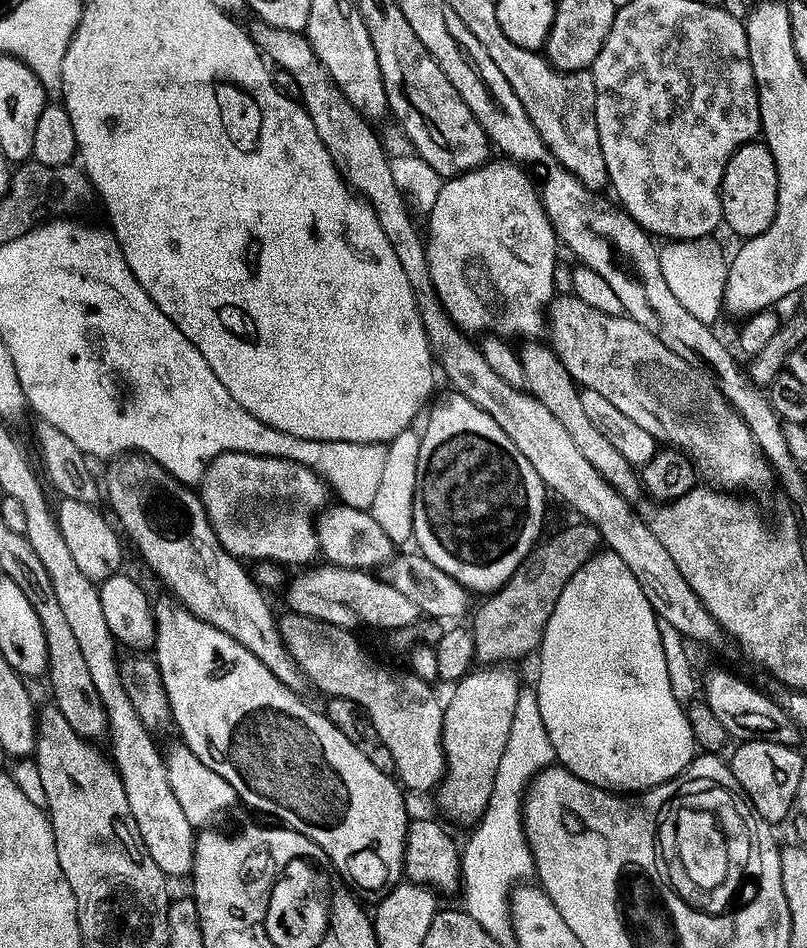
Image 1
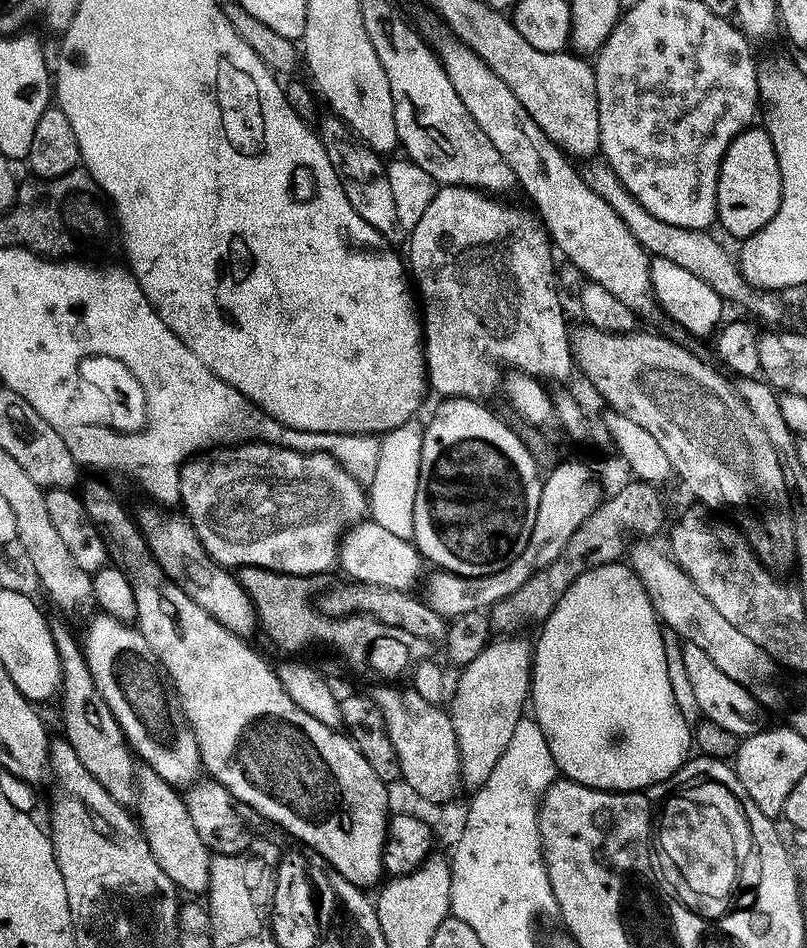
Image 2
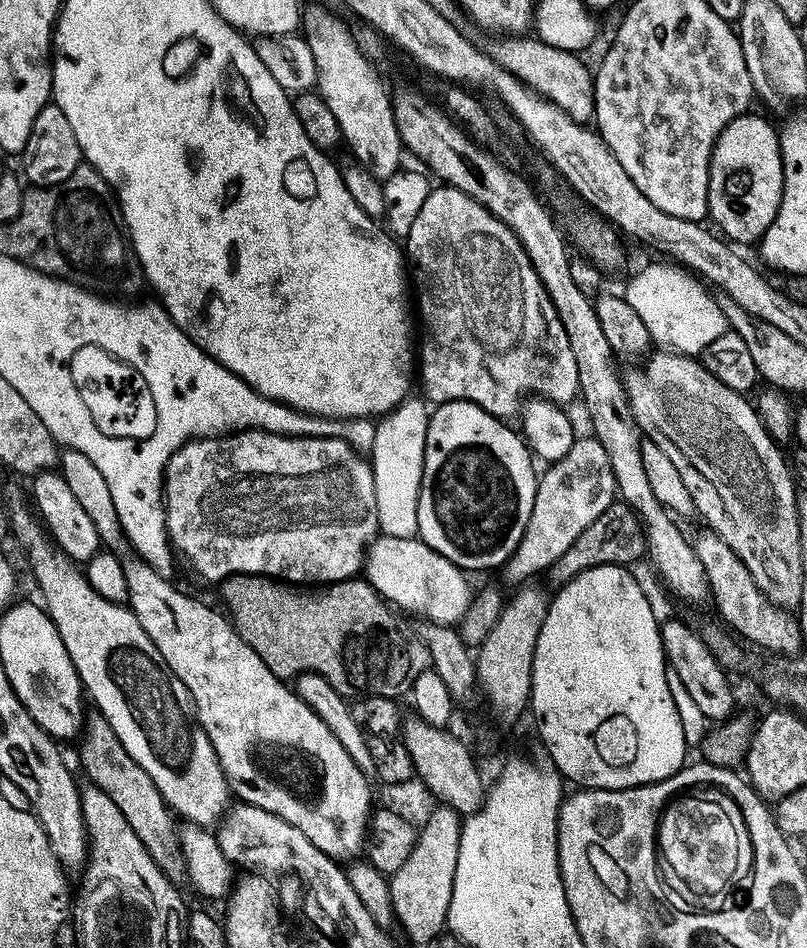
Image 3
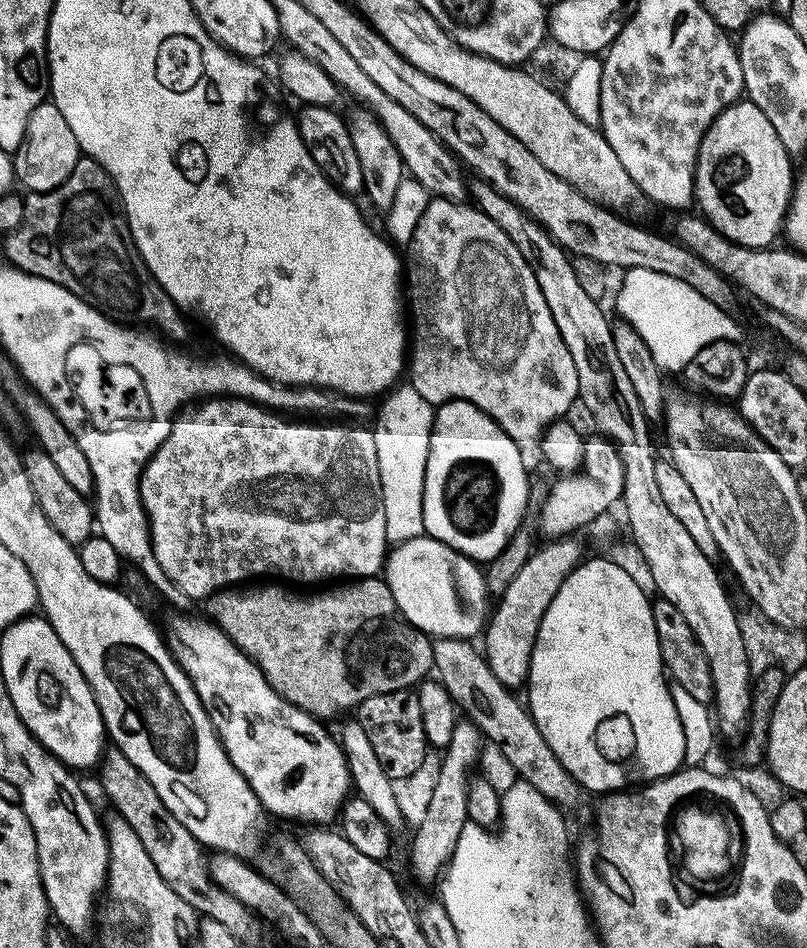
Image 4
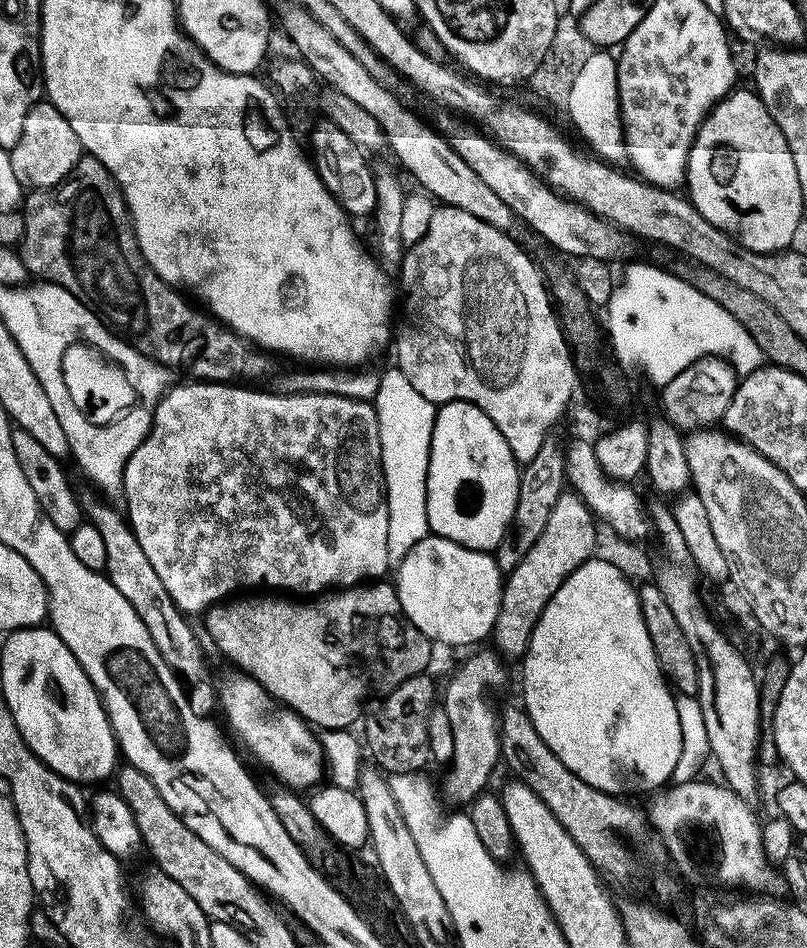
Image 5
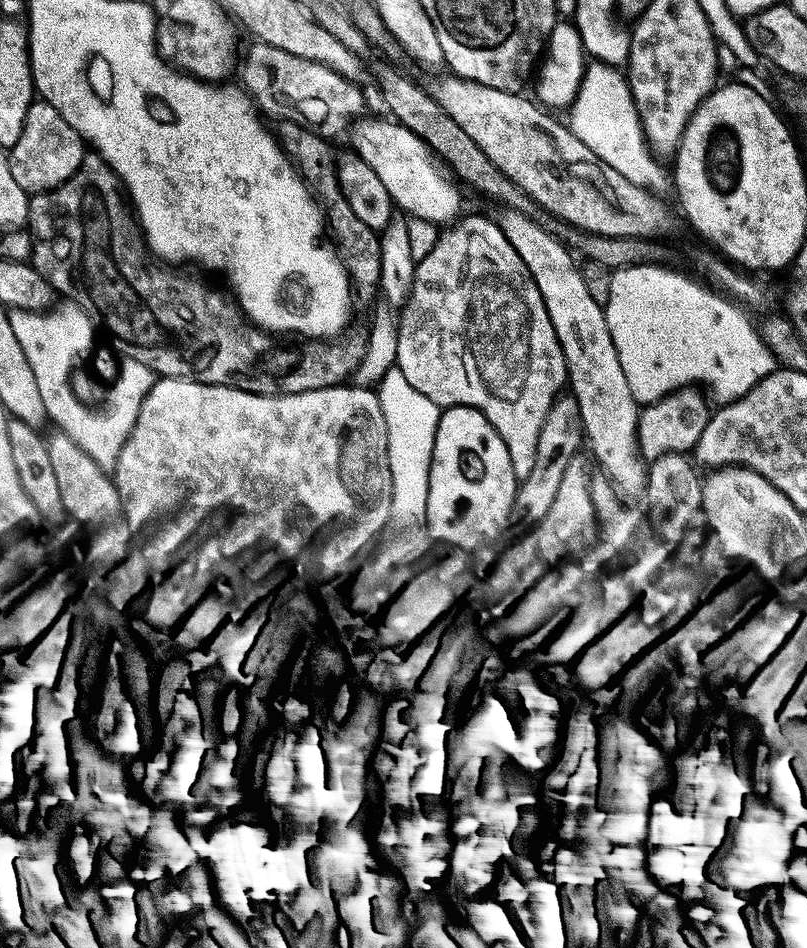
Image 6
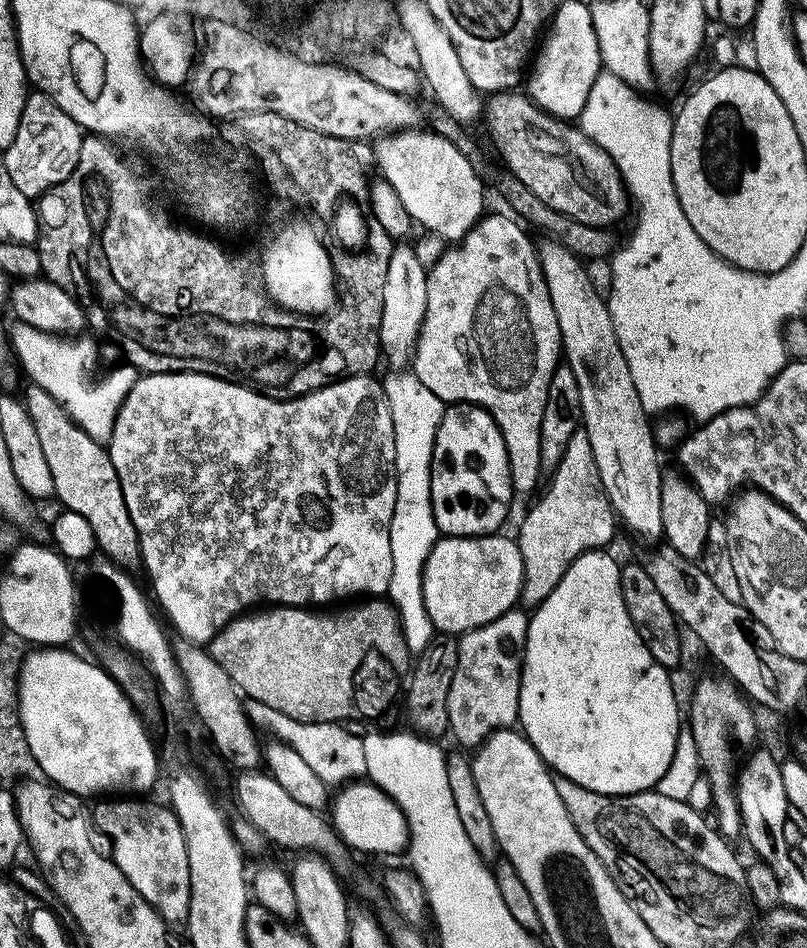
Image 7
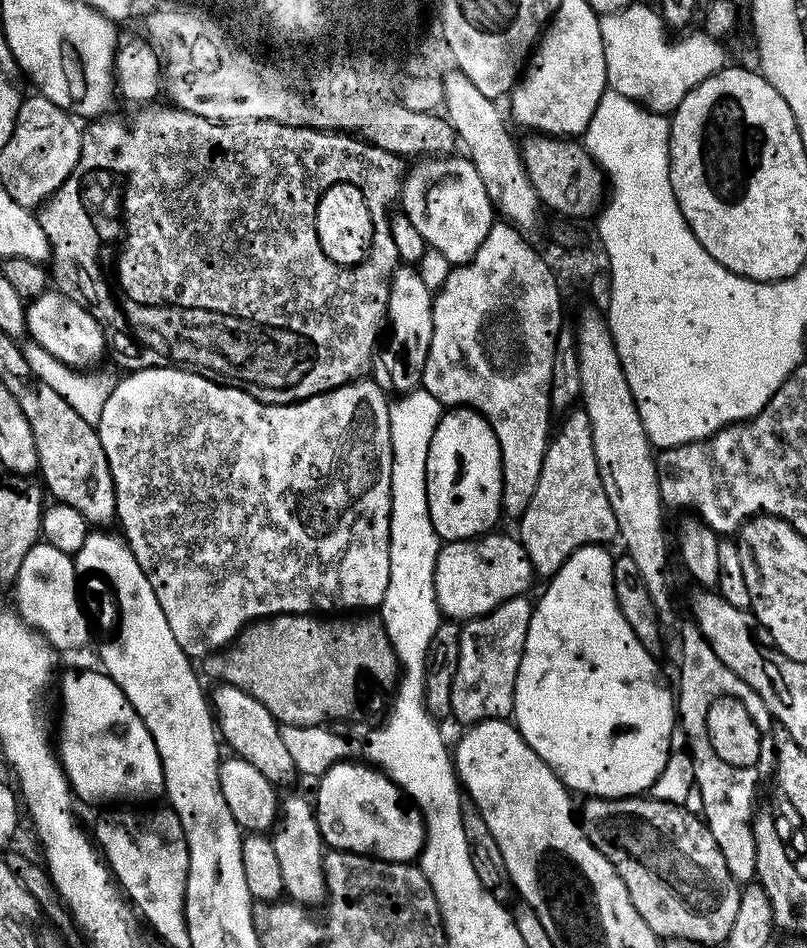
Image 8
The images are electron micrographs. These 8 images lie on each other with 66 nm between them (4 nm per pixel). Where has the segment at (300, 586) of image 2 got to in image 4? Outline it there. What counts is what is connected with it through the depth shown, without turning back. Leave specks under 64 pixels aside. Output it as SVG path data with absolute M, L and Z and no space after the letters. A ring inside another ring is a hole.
M380 576L352 578L347 582L340 582L335 586L325 587L328 588L325 592L316 592L320 590L309 591L312 592L309 596L303 596L300 593L303 591L293 590L291 587L281 586L276 582L260 582L257 584L260 584L257 588L248 588L252 586L229 586L221 588L220 591L214 594L210 594L203 601L203 615L211 620L212 623L218 625L228 635L230 642L234 642L234 646L238 646L238 650L245 652L256 663L258 670L262 670L266 682L270 682L270 686L283 700L298 706L302 711L315 716L321 722L328 722L331 716L336 716L339 712L351 713L359 704L366 702L366 698L374 698L374 694L390 694L394 690L402 690L403 688L415 689L433 671L432 640L428 634L420 632L401 614L398 606L395 604L391 590L388 589L386 580Z

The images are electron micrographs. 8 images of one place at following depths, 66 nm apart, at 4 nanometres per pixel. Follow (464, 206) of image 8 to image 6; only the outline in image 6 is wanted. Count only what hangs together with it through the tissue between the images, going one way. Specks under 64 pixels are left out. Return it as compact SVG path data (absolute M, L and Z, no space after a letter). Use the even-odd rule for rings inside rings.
M357 119L352 124L351 151L364 159L366 165L378 174L389 191L393 205L401 213L424 219L432 226L451 225L461 215L460 192L440 173L441 165L434 159L428 143L415 136L406 125L396 123L395 119L364 119Z

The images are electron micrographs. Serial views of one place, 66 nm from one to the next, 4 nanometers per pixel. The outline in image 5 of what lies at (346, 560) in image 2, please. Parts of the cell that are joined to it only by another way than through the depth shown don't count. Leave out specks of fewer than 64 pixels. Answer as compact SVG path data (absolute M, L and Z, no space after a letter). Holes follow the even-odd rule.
M429 534L406 553L397 568L394 583L399 604L404 616L423 636L437 645L468 646L491 635L501 606L504 581L491 553L474 551Z

